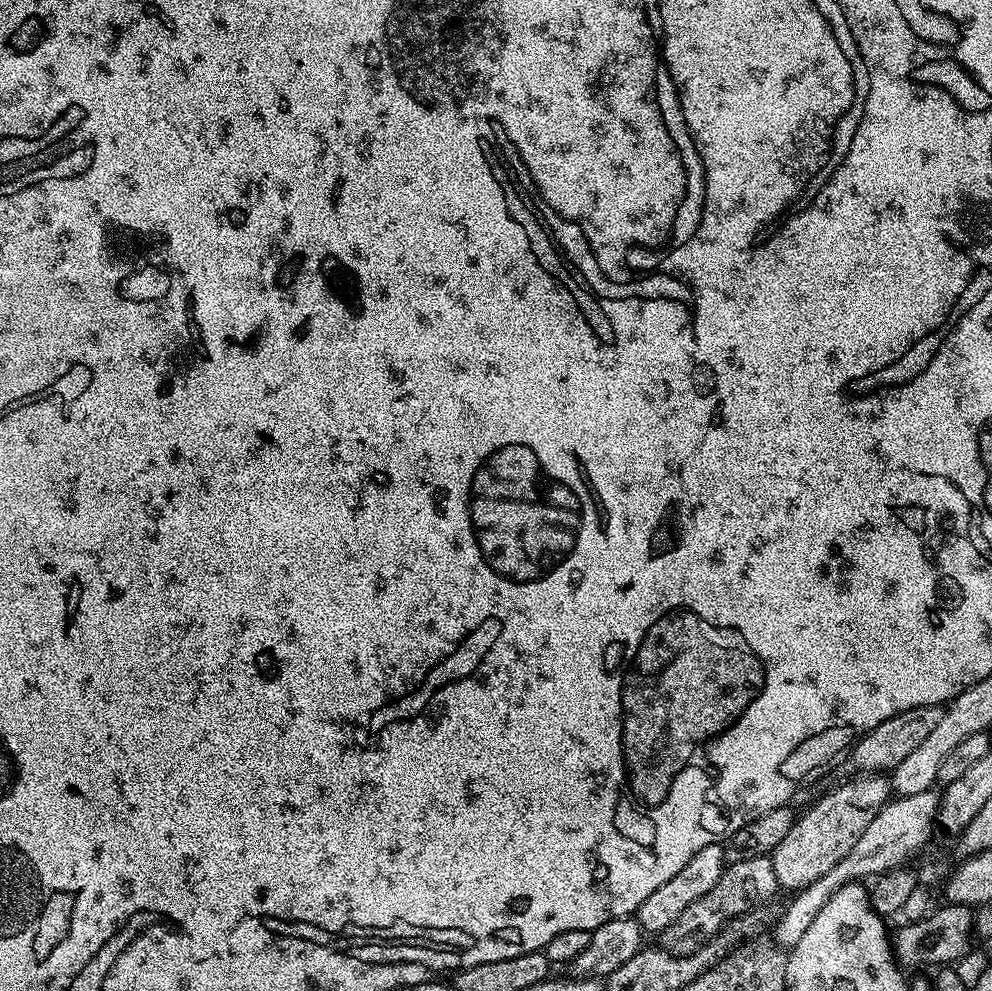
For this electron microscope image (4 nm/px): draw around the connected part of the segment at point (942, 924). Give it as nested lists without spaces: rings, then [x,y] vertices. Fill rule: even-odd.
[[[945,903],[944,908],[937,907],[929,911],[924,919],[916,924],[901,923],[901,928],[894,932],[894,955],[901,969],[928,970],[931,964],[935,966],[952,966],[961,960],[973,947],[974,933],[972,931],[973,909],[966,904]]]

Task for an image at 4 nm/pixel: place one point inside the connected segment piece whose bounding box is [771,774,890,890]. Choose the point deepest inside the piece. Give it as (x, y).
(821, 836)

